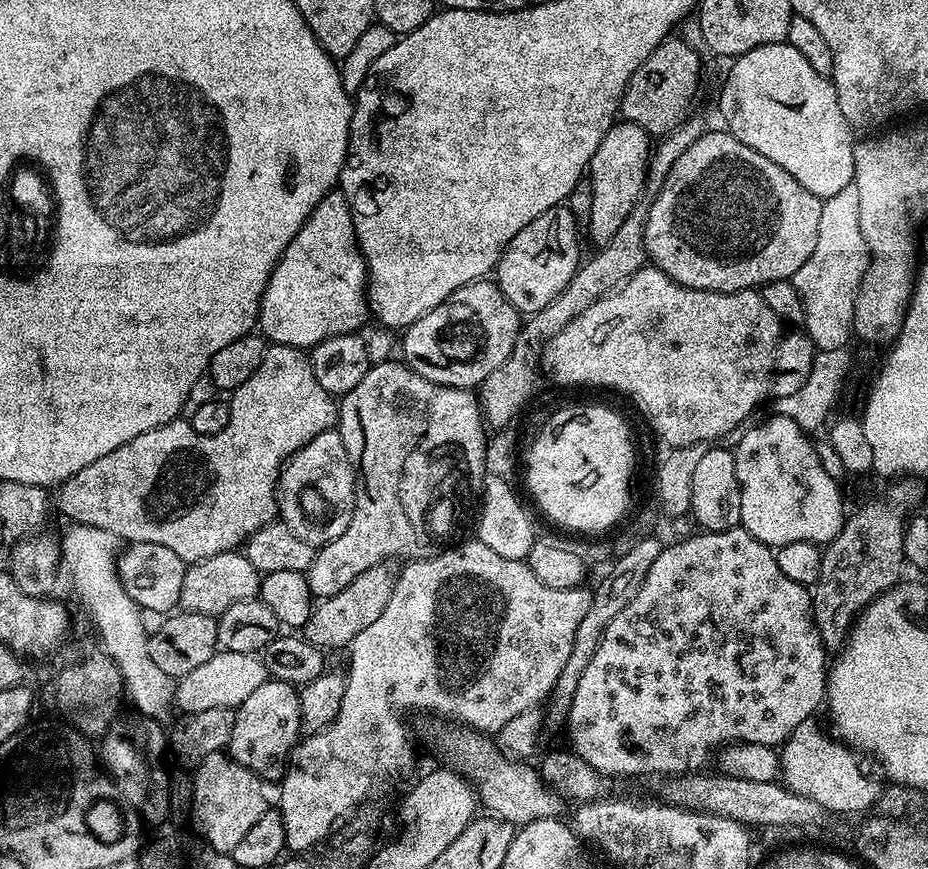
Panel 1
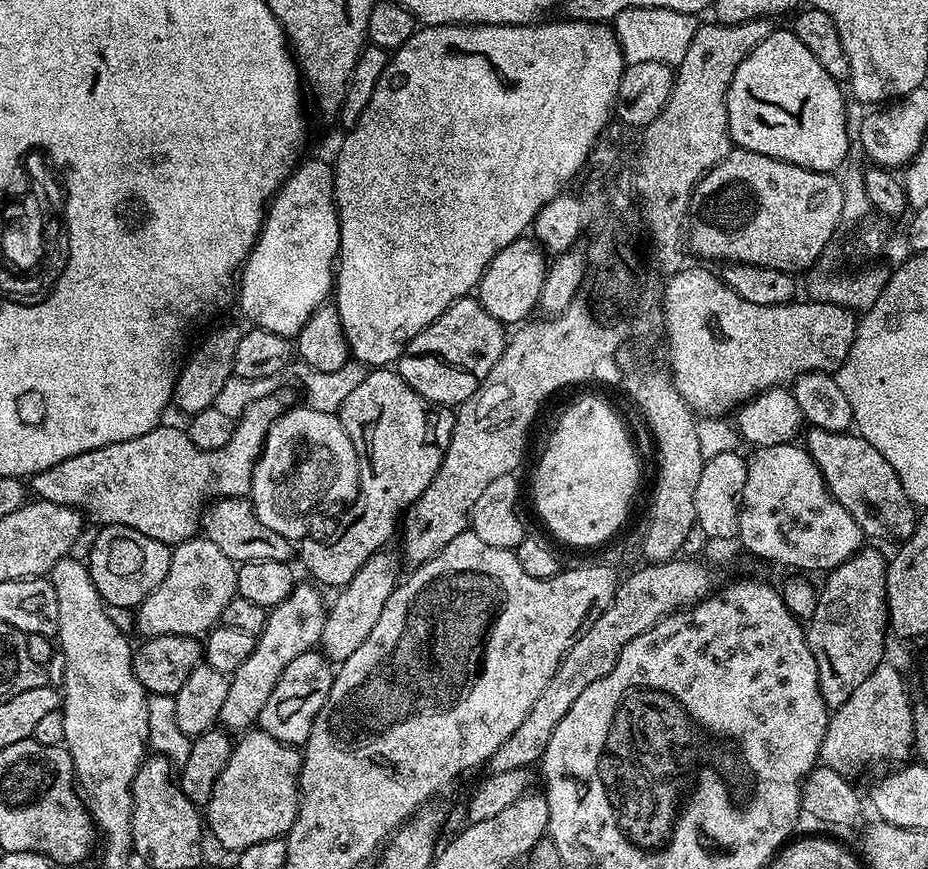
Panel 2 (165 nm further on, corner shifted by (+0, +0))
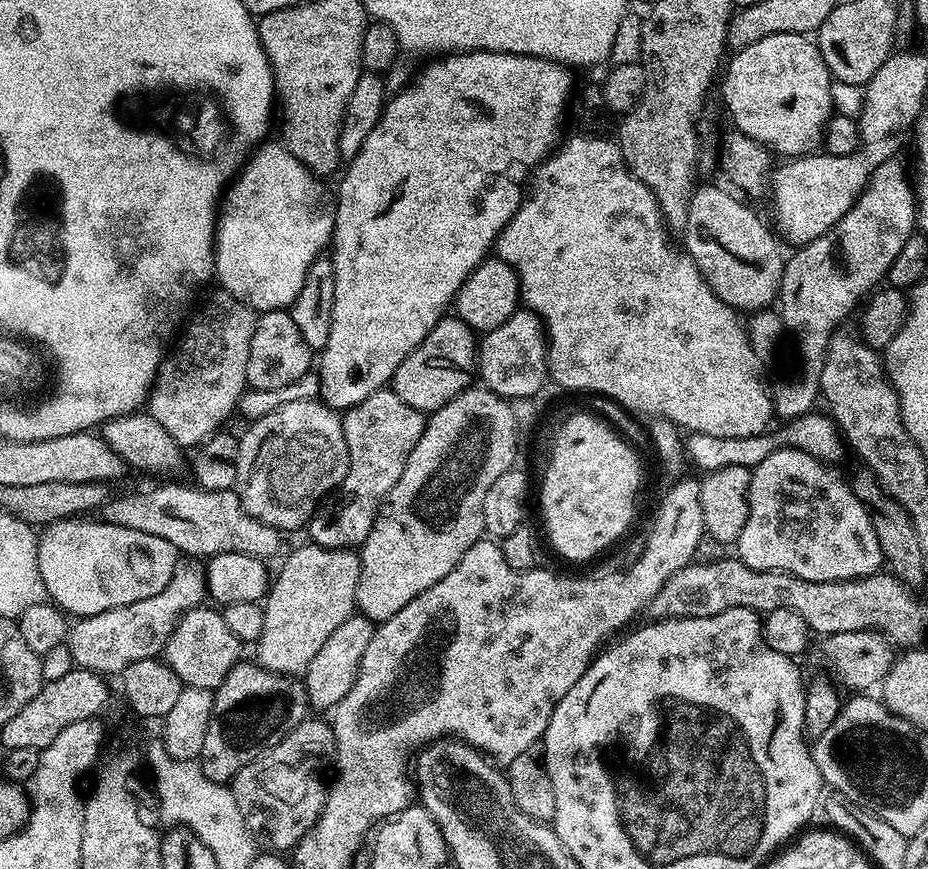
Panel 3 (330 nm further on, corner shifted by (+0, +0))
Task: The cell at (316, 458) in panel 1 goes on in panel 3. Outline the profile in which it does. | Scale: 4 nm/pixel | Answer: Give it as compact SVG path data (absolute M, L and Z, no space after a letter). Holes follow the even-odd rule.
M313 399L288 402L264 417L253 419L248 426L244 436L239 437L238 446L238 474L234 491L240 495L240 505L271 528L303 529L317 511L321 503L319 500L327 492L335 493L346 478L348 451L343 419L337 409L329 408L319 399Z

